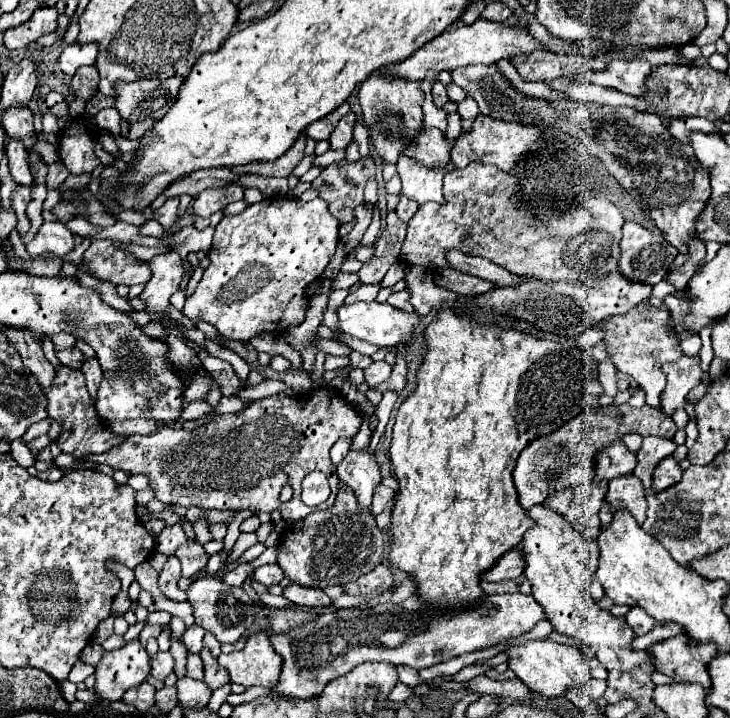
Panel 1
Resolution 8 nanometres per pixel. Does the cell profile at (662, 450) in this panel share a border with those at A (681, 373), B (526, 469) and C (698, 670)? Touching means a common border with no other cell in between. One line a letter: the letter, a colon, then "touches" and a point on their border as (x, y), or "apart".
A: apart
B: touches (658, 436)
C: apart

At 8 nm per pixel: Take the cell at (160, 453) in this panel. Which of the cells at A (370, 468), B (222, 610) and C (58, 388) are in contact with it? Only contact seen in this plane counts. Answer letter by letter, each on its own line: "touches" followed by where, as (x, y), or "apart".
A: touches (336, 473)
B: apart
C: touches (104, 452)

